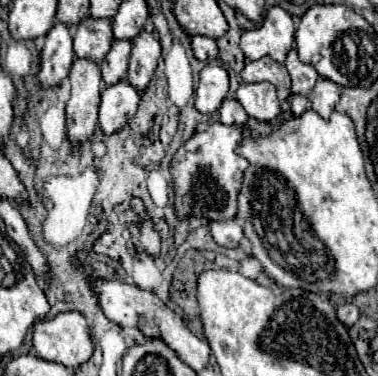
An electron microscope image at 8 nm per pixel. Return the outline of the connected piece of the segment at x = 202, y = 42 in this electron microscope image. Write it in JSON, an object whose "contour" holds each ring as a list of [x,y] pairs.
{"contour":[[[193,36],[191,38],[191,48],[193,48],[193,54],[197,60],[203,60],[203,62],[215,62],[217,60],[217,42],[209,36]]]}

